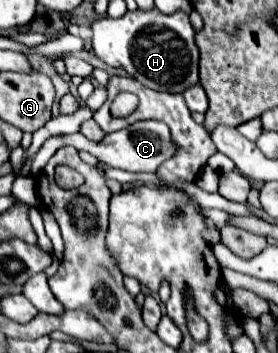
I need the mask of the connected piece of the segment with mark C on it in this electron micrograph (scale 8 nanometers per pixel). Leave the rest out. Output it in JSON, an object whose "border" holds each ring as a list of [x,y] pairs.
{"border":[[[138,121],[134,125],[130,125],[128,129],[116,131],[106,135],[102,141],[94,143],[94,141],[86,141],[86,137],[82,137],[82,133],[72,133],[72,135],[54,135],[50,139],[44,141],[44,145],[40,147],[38,155],[32,161],[32,169],[30,175],[36,177],[44,165],[48,163],[48,159],[60,149],[60,147],[74,147],[78,151],[88,151],[92,153],[100,163],[104,163],[106,167],[116,167],[116,169],[124,169],[124,171],[146,171],[146,173],[154,173],[166,159],[170,159],[174,155],[174,143],[170,141],[170,129],[166,129],[166,125],[162,125],[160,121]]]}

